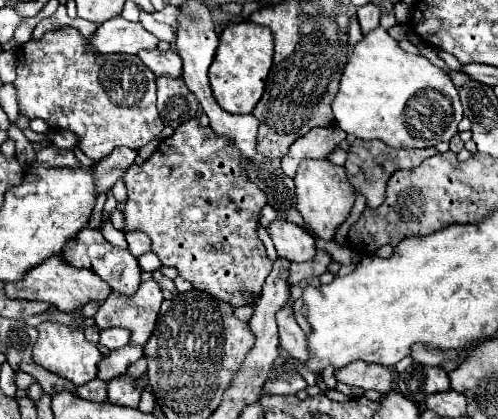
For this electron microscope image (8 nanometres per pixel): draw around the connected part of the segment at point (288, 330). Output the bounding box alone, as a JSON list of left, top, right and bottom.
[277,290,307,362]

